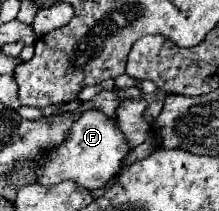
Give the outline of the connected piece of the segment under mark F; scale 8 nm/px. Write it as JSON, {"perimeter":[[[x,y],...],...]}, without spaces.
{"perimeter":[[[88,110],[74,122],[70,136],[58,148],[46,154],[44,160],[38,162],[38,182],[58,184],[62,180],[74,180],[80,188],[94,192],[120,172],[122,160],[128,150],[128,140],[118,128],[118,124],[102,112]]]}

